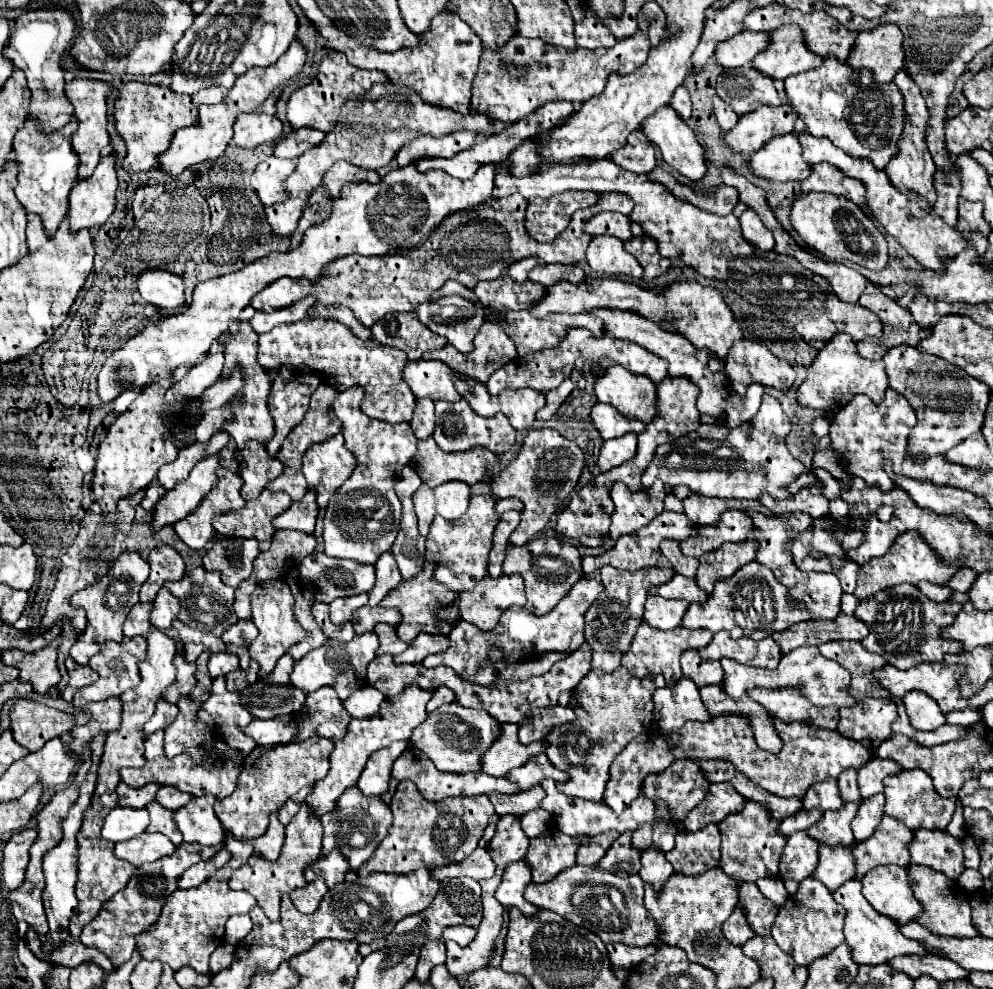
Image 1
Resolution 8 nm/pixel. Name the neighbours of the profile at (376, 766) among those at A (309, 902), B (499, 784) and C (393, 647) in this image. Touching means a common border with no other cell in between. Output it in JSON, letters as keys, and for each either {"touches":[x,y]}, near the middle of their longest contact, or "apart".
{"A":"apart","B":{"touches":[396,759]},"C":"apart"}

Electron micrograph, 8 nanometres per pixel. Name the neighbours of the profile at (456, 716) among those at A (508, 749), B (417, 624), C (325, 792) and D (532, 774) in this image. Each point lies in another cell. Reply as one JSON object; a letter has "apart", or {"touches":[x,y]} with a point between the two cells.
{"A":{"touches":[489,746]},"B":"apart","C":{"touches":[418,725]},"D":"apart"}

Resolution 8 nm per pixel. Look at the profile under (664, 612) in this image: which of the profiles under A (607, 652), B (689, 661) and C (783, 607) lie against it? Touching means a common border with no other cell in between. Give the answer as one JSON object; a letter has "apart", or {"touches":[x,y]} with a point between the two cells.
{"A":{"touches":[643,607]},"B":"apart","C":{"touches":[684,614]}}

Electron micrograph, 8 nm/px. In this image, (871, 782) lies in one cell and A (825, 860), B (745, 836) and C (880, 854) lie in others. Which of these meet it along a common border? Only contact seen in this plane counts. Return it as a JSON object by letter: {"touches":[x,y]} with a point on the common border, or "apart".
{"A":"apart","B":"apart","C":"apart"}

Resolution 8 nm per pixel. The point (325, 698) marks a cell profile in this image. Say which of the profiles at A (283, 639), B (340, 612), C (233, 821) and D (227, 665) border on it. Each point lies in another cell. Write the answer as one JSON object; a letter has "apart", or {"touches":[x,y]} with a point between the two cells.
{"A":"apart","B":"apart","C":{"touches":[313,736]},"D":"apart"}

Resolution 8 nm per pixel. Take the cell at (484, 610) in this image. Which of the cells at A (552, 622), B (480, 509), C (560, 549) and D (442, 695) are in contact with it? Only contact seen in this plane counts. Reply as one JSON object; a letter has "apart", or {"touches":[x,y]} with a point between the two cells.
{"A":{"touches":[496,623]},"B":{"touches":[475,586]},"C":{"touches":[523,584]},"D":"apart"}

